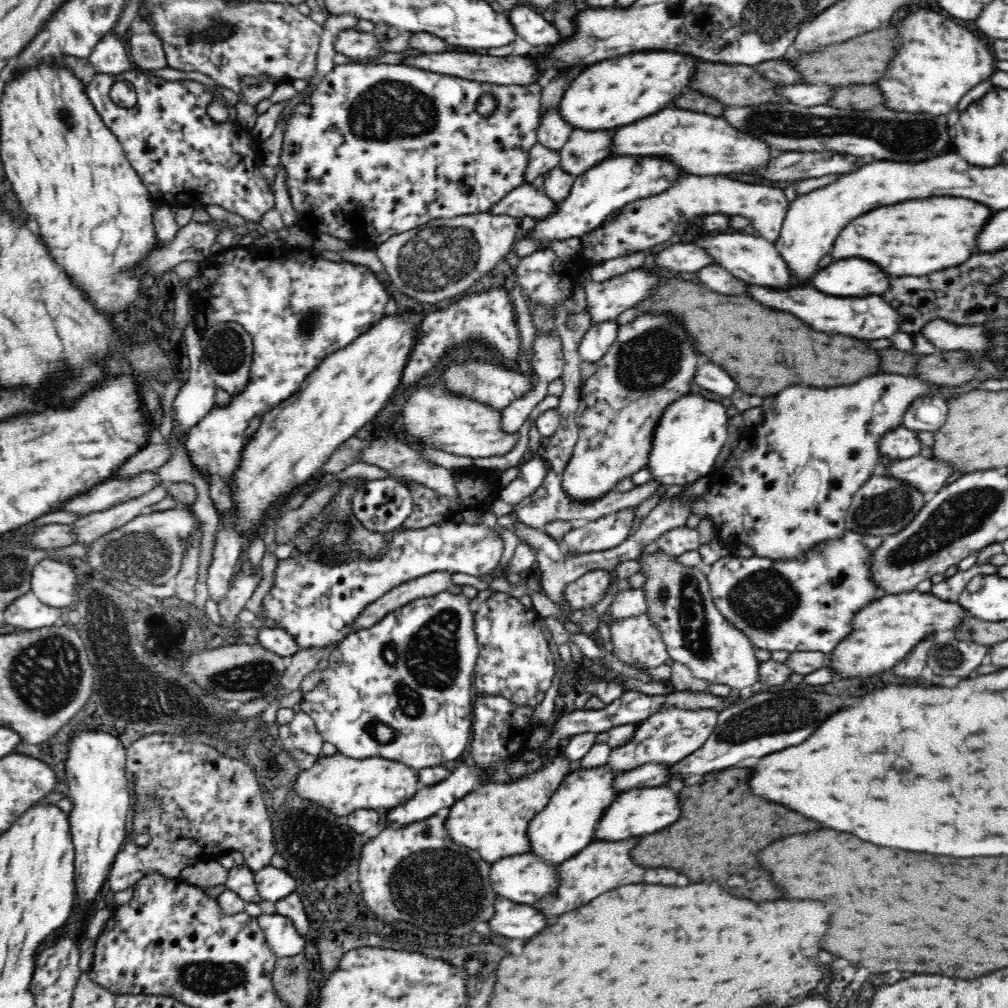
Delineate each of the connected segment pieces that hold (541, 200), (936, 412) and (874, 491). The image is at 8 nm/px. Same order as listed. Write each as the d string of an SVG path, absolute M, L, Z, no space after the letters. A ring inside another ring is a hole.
M524 183L510 191L500 203L496 204L491 214L507 215L513 218L532 218L542 222L558 212L558 203L552 200L542 188L536 188L532 183Z
M922 397L908 407L903 425L916 432L933 432L944 424L949 403L942 397Z
M876 473L853 496L845 516L845 525L848 531L885 538L906 528L924 503L923 494L908 483L904 483L904 480Z

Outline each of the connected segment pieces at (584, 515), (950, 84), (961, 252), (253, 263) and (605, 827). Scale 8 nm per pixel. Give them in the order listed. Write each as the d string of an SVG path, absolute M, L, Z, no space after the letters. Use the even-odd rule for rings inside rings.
M549 466L549 471L547 472L547 477L544 479L542 487L537 492L530 494L530 496L522 498L518 504L510 506L508 512L515 515L517 523L524 523L526 527L538 531L543 531L546 524L554 522L555 520L561 520L567 526L567 529L572 529L570 524L572 520L579 521L582 519L587 522L594 522L603 516L608 516L610 513L618 512L618 510L622 510L622 508L639 506L659 485L656 480L654 480L654 482L650 482L650 484L636 486L626 492L615 489L606 495L600 496L600 498L594 498L594 500L578 500L572 498L564 491L561 482L562 476L558 475L558 473L554 473Z
M936 7L918 10L896 25L899 27L901 45L889 62L887 71L878 82L879 87L883 90L885 100L887 100L884 106L886 109L944 116L952 108L956 108L956 104L968 90L972 90L976 84L988 80L996 72L995 54L992 54L991 47L988 48L990 41L980 33L961 26L955 19L950 20L942 16Z
M932 196L926 200L906 200L902 204L876 208L858 220L852 220L834 242L832 256L840 258L864 258L888 274L898 276L924 276L936 270L958 266L970 256L978 254L974 240L992 218L995 211L981 202L964 200L954 196Z
M291 246L240 247L234 252L226 251L213 256L207 255L201 264L201 274L198 276L198 281L195 285L197 287L197 292L194 325L197 329L200 332L204 332L207 328L214 326L216 323L236 322L246 329L246 332L250 334L253 343L253 358L250 366L251 370L249 374L249 381L246 388L238 396L235 396L227 406L220 407L219 405L216 405L215 407L212 407L210 412L202 420L199 420L196 423L196 426L193 426L189 430L189 434L184 440L185 448L189 454L189 459L198 467L200 474L204 477L204 479L206 479L206 483L210 486L209 497L211 498L219 518L218 530L215 534L216 539L213 551L213 560L207 572L207 589L209 597L212 598L214 602L218 603L226 596L226 592L228 592L228 588L230 588L230 580L232 580L232 577L236 573L236 564L238 564L238 558L240 558L240 554L242 554L242 532L237 530L237 522L235 522L237 508L235 508L235 498L233 497L233 492L236 490L233 483L233 474L237 471L242 460L242 449L246 445L244 430L248 428L248 422L250 422L250 420L254 417L262 418L262 416L264 416L267 412L276 408L280 402L290 398L290 396L299 390L304 380L306 380L306 377L311 372L314 372L328 355L332 354L332 352L345 348L363 332L370 330L374 324L385 316L386 305L391 299L393 299L393 289L387 283L385 278L371 272L366 268L366 266L358 266L358 264L352 264L351 262L346 261L334 262L321 257L320 254L315 254L313 249Z
M670 787L638 788L623 791L622 794L604 812L598 823L596 838L598 840L624 840L632 836L648 836L671 824L674 824L681 814L679 794L672 792Z

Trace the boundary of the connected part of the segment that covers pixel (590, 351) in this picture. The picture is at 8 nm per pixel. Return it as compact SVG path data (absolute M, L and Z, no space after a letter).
M616 318L590 324L590 328L584 332L580 342L579 357L588 362L598 362L616 340L618 328Z

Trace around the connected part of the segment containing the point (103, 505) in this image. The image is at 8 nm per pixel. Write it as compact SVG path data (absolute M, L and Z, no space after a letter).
M157 468L142 470L134 476L112 478L104 484L94 486L90 492L69 500L63 506L63 510L70 510L70 512L76 512L76 514L108 510L112 506L126 502L126 500L142 496L158 484L161 484L161 478L157 474Z

